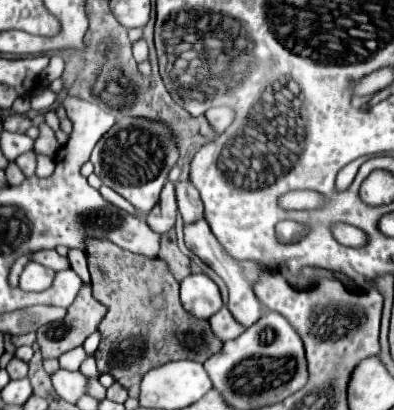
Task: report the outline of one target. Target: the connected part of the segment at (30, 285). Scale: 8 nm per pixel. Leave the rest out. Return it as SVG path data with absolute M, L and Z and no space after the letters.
M29 261L19 277L19 287L23 291L45 291L51 287L53 277L55 277L55 271Z

